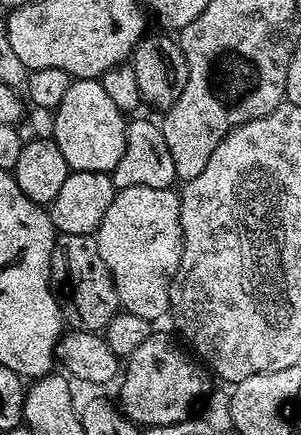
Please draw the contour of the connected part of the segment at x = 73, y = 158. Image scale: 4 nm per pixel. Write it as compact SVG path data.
M73 80L70 91L66 91L62 103L58 103L53 117L56 118L52 121L50 137L58 151L62 151L69 170L111 174L112 169L118 167L118 159L122 159L122 151L126 151L126 117L114 107L99 80Z

